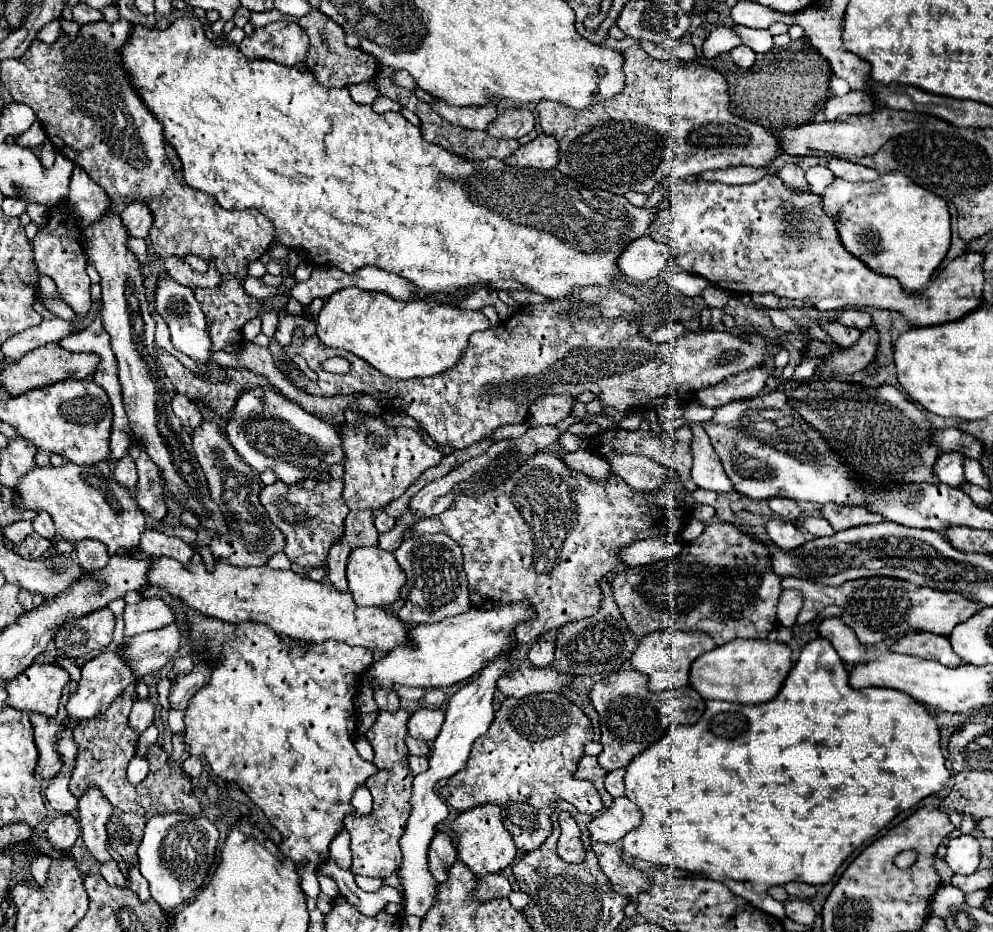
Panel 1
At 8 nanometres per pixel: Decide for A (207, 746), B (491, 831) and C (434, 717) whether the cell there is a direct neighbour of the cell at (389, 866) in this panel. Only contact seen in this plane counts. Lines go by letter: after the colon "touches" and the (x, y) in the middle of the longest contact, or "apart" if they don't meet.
A: touches (371, 774)
B: apart
C: touches (406, 724)

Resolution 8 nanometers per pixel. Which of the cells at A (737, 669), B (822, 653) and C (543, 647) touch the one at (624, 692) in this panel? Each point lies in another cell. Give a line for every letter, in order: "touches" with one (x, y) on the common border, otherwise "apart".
A: touches (697, 692)
B: touches (666, 733)
C: apart

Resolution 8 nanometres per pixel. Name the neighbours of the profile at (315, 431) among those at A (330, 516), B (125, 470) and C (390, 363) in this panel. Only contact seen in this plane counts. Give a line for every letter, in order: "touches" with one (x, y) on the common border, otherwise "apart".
A: touches (291, 483)
B: apart
C: apart

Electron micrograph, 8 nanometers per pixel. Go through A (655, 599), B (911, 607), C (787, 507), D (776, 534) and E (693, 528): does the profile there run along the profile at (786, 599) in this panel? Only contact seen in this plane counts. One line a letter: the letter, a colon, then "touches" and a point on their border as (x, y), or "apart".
A: touches (776, 607)
B: touches (802, 603)
C: apart
D: apart
E: apart

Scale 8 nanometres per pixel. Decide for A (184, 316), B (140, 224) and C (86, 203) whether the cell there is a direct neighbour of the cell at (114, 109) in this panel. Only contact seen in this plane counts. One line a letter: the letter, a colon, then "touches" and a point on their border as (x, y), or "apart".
A: touches (204, 318)
B: touches (150, 213)
C: touches (95, 182)

